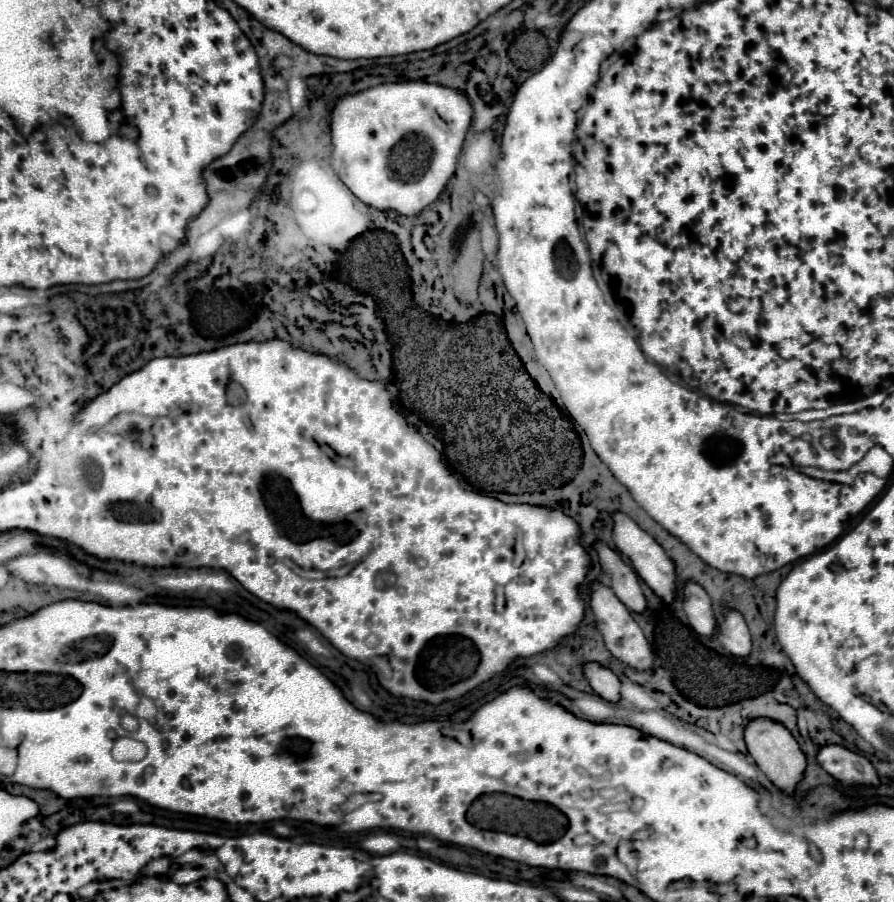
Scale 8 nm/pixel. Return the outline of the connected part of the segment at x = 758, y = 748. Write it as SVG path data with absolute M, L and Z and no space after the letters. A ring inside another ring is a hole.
M754 718L744 728L744 740L748 754L756 760L756 766L772 780L772 784L786 792L792 792L802 778L802 772L806 768L806 758L798 742L790 734L790 730L782 722L772 718Z

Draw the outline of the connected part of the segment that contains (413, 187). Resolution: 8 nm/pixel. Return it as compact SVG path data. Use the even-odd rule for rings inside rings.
M398 82L346 94L330 112L332 170L366 206L416 218L452 178L470 118L470 102L440 84Z

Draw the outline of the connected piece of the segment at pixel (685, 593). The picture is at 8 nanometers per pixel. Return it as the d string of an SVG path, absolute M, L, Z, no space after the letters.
M688 580L682 586L682 608L684 614L690 622L690 626L700 634L700 636L710 636L716 628L716 618L712 614L710 598L704 592L704 588L692 580Z

